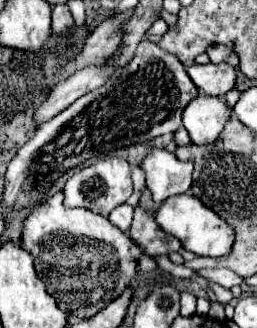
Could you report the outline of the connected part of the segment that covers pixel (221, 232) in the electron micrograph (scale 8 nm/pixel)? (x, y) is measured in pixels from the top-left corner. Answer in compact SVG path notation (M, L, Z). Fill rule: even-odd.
M189 194L167 198L157 208L155 222L161 226L161 230L175 236L185 250L189 252L195 250L193 254L197 256L225 256L231 250L233 236L235 236L231 226L227 226L217 214L213 214L213 210L209 210L195 196L189 196Z

